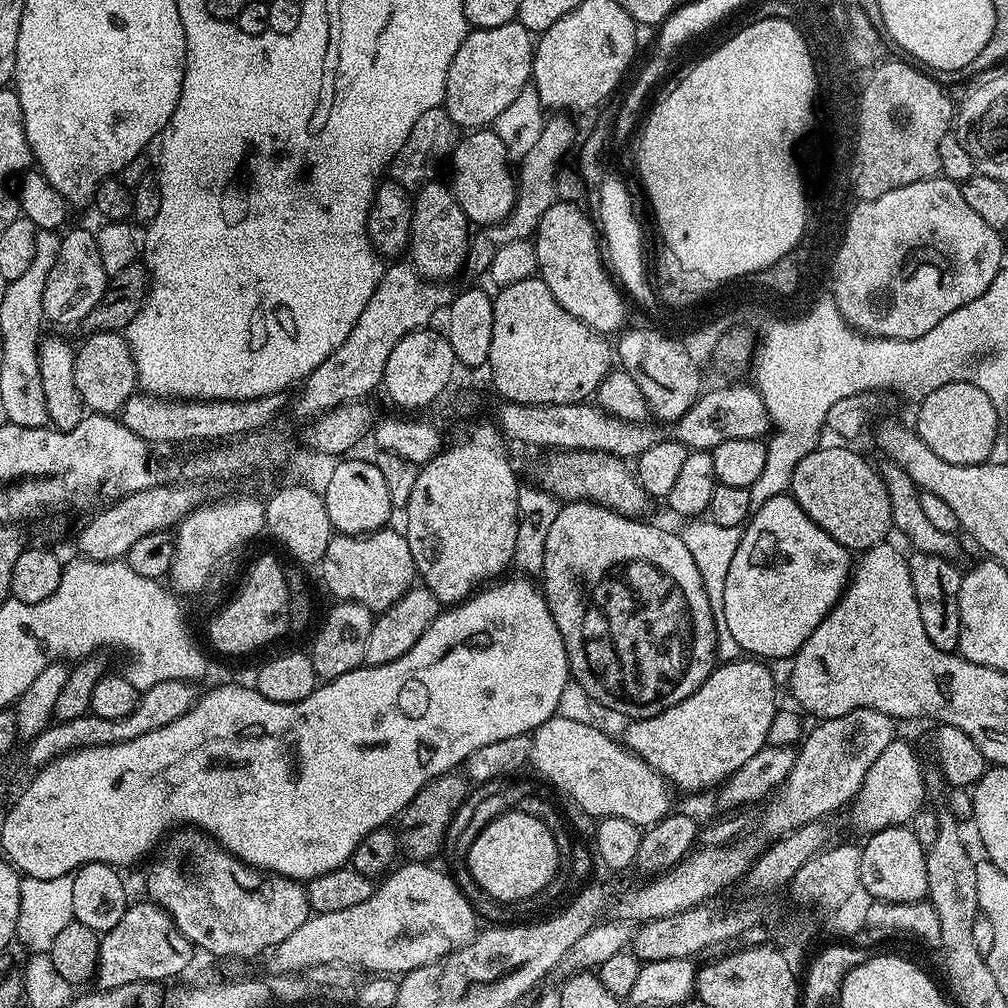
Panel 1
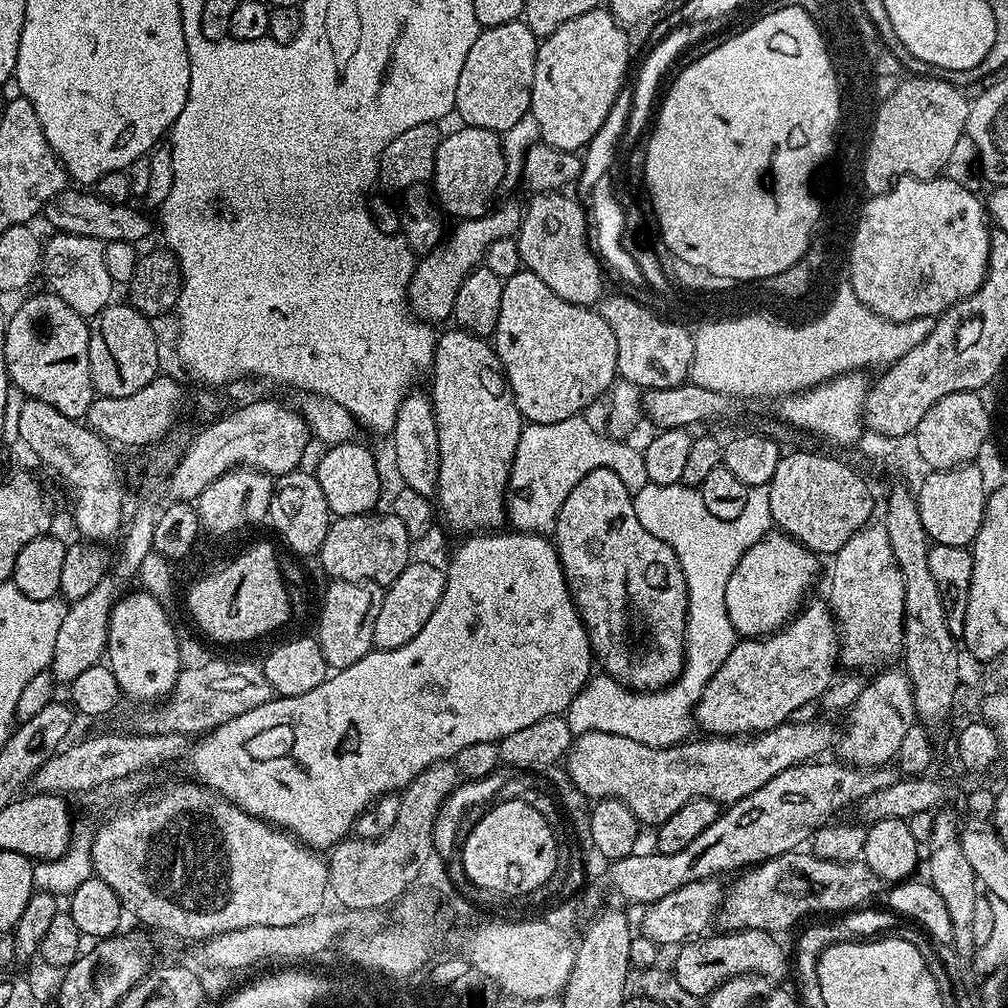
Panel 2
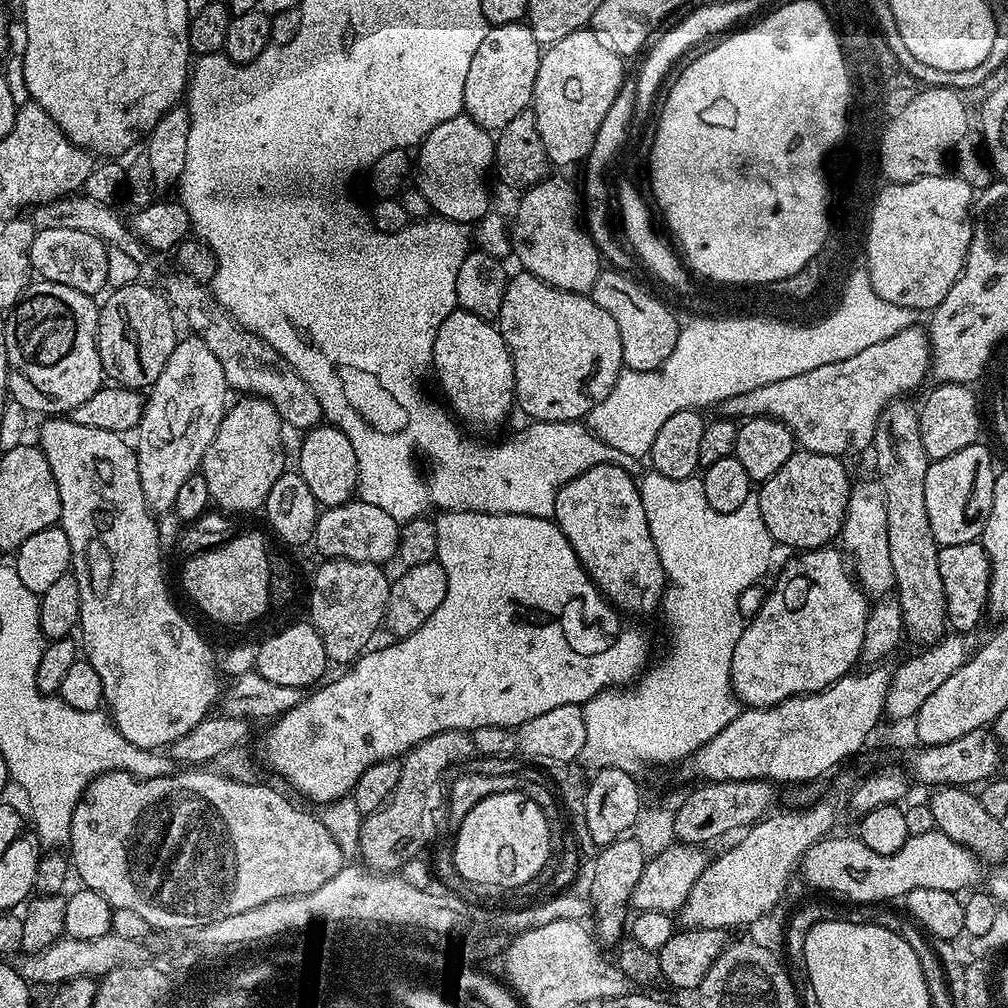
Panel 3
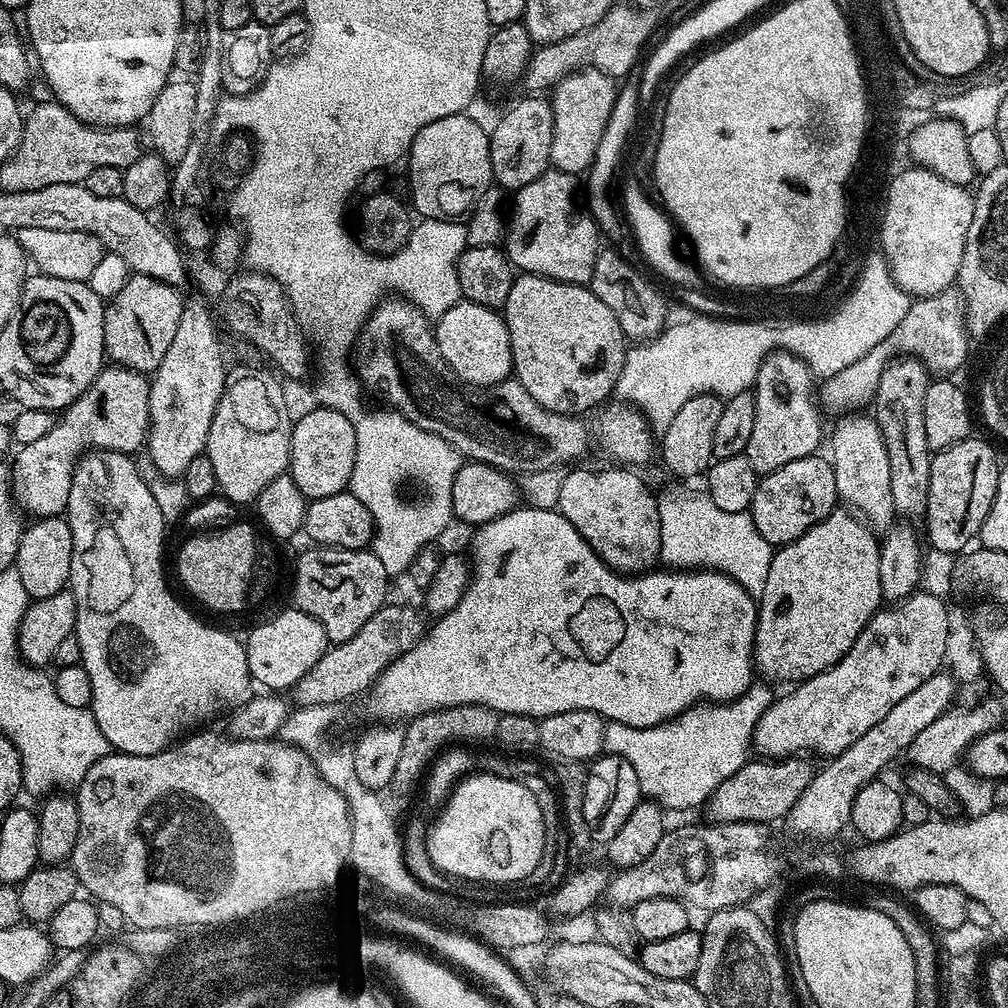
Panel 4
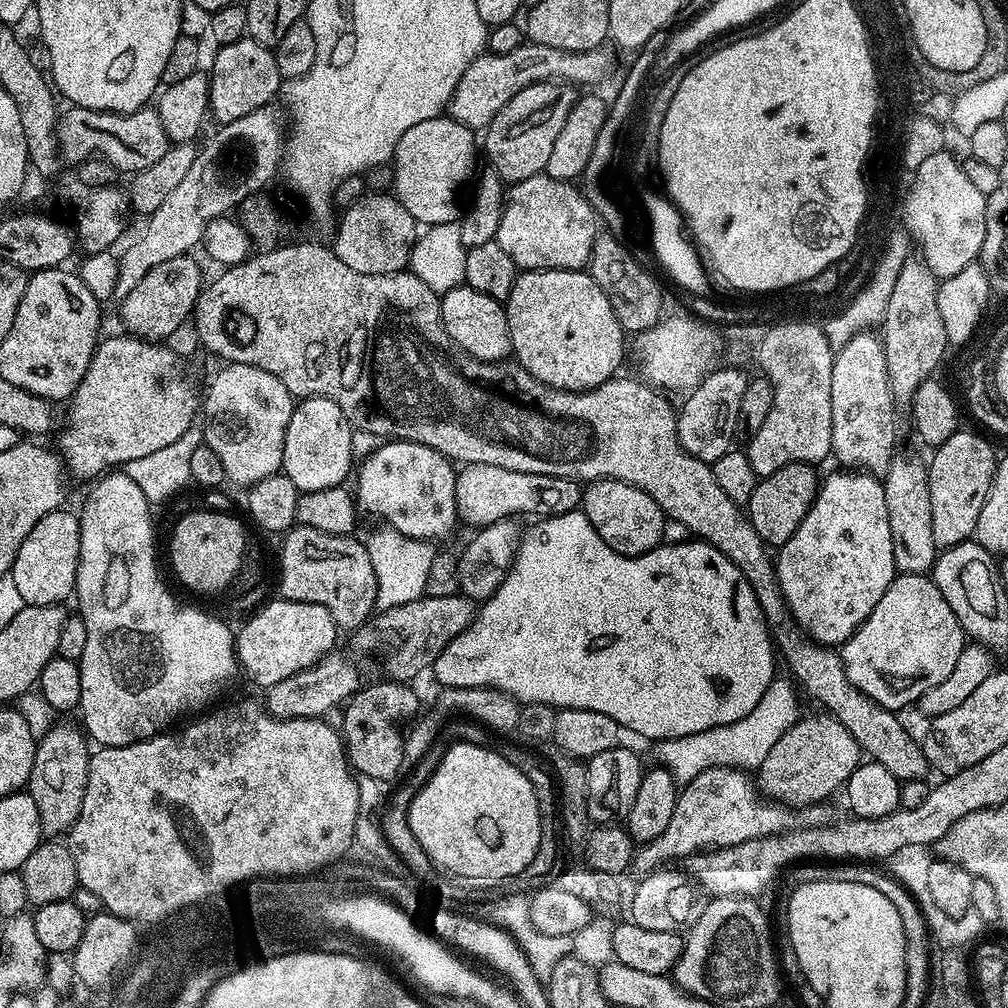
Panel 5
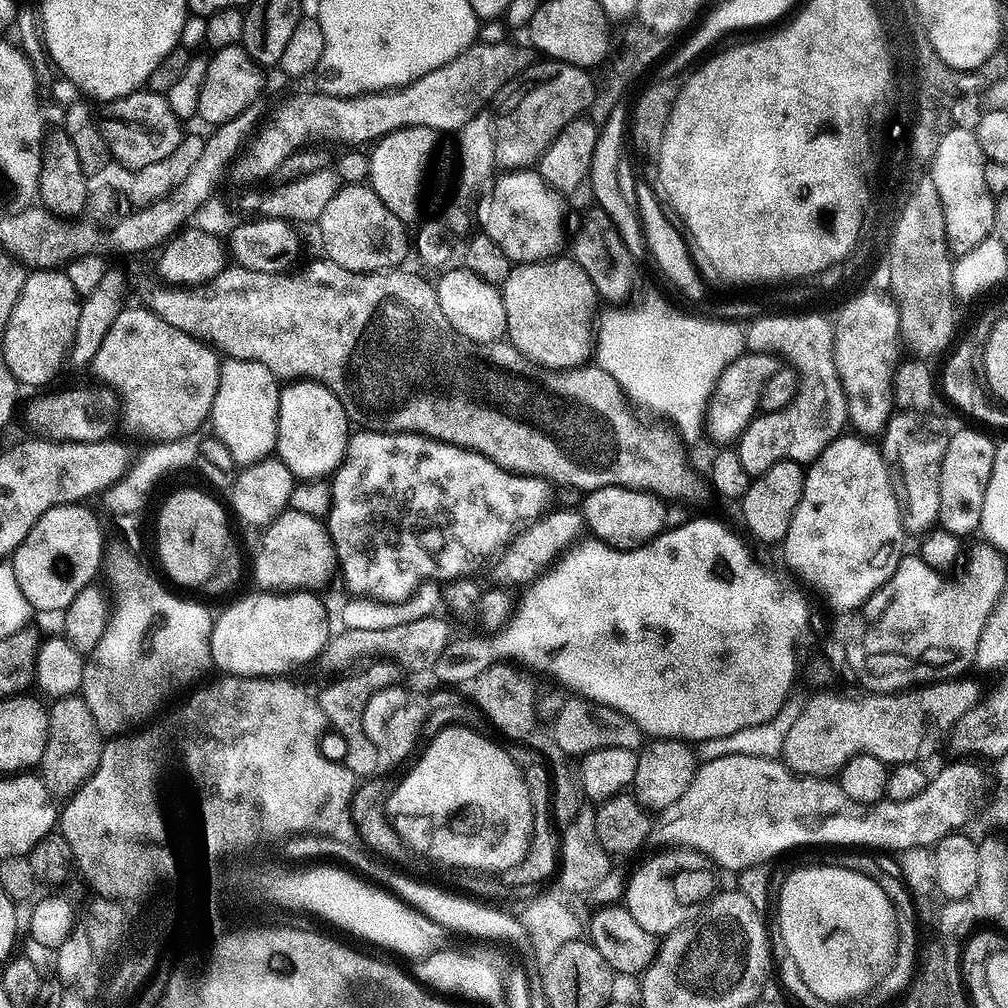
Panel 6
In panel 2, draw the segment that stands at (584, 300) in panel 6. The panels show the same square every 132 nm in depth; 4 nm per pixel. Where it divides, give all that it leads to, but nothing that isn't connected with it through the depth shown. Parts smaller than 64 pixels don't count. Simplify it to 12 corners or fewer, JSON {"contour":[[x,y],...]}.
{"contour":[[538,274],[504,281],[494,347],[530,424],[611,389],[599,311]]}

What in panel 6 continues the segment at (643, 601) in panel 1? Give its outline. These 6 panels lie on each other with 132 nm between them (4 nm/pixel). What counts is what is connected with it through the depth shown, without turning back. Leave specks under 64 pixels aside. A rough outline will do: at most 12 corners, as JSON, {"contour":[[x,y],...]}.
{"contour":[[653,492],[587,493],[587,530],[611,548],[640,548],[665,531]]}

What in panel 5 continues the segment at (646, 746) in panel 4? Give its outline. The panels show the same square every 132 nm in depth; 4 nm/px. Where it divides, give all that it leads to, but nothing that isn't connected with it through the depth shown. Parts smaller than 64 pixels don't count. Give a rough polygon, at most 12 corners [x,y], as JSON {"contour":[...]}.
{"contour":[[773,683],[738,722],[659,741],[680,786],[711,768],[759,769],[801,715]]}

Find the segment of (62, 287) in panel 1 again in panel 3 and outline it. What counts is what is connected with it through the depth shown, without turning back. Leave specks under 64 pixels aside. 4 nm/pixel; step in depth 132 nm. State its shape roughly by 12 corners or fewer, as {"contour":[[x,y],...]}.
{"contour":[[42,228],[33,273],[95,297],[109,245],[86,230]]}

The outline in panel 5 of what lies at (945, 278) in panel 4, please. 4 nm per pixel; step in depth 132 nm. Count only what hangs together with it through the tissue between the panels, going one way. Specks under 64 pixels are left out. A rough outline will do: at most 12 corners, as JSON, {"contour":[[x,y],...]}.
{"contour":[[963,163],[919,166],[907,233],[937,278],[966,270],[988,201]]}

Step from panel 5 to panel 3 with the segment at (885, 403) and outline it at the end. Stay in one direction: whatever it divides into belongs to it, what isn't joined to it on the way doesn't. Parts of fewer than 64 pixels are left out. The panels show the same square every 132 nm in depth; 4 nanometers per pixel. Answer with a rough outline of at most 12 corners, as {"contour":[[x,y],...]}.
{"contour":[[856,480],[842,548],[869,597],[893,591],[886,498]]}

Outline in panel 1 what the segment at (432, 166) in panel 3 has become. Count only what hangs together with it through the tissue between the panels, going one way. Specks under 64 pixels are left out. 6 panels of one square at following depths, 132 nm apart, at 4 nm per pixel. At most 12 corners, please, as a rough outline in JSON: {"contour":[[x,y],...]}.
{"contour":[[494,130],[451,152],[450,187],[473,225],[500,224],[518,195]]}

